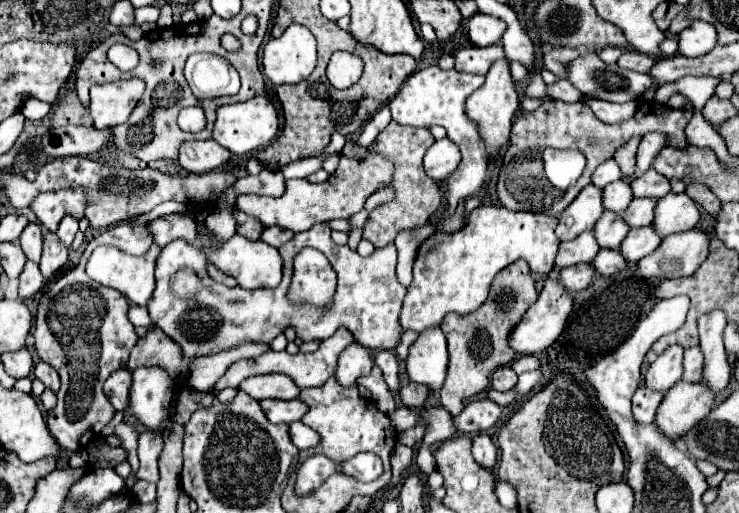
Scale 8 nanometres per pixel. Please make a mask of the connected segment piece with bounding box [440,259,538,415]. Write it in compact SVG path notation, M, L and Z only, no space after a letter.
M524 259L514 261L512 265L504 267L496 277L500 277L500 283L492 285L492 291L488 295L488 303L480 307L480 311L474 311L468 315L448 313L442 321L442 331L448 339L448 373L446 383L440 389L440 403L446 407L452 415L460 415L464 409L466 399L472 395L480 395L490 385L490 375L498 367L508 365L512 359L516 359L516 351L508 345L510 333L520 323L522 315L528 311L528 307L538 299L538 291L532 283L532 275L528 269L528 263Z

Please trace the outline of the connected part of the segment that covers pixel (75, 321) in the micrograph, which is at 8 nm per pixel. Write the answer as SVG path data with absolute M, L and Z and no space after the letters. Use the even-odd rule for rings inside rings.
M120 223L100 233L88 243L80 263L48 285L38 303L34 347L40 359L50 363L62 379L58 403L52 411L46 411L46 425L60 447L68 451L84 449L96 439L96 433L100 435L100 431L112 421L116 409L106 399L102 385L114 371L126 365L128 355L138 341L134 325L128 319L126 297L116 289L92 283L86 275L86 261L98 245L114 245L128 255L144 255L152 245L152 237L146 227L132 229L128 223ZM68 365L72 365L72 377Z

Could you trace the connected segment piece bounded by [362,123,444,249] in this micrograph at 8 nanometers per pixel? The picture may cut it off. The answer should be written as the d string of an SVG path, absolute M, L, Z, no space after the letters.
M390 123L370 145L372 151L388 155L388 159L392 159L392 163L396 167L394 183L392 183L392 187L396 189L396 197L386 205L376 207L370 213L370 217L364 225L364 231L362 231L362 239L370 241L376 249L382 249L388 243L392 243L400 231L412 231L416 227L424 227L430 221L430 217L438 211L438 207L442 205L444 195L442 195L440 183L436 183L432 177L428 177L422 167L422 157L426 155L428 147L432 143L434 143L434 137L430 135L428 129L404 127L398 123Z

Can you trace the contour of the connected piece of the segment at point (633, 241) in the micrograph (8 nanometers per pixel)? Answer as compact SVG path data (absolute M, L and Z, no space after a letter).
M652 225L648 227L638 227L638 229L632 229L624 243L620 245L620 251L622 255L626 257L626 261L630 265L638 263L642 257L650 255L652 251L656 251L656 247L662 243L662 237L656 233L656 229Z

